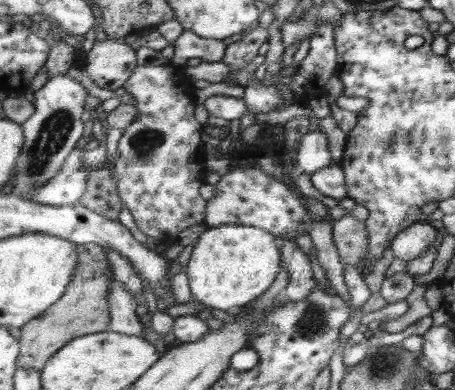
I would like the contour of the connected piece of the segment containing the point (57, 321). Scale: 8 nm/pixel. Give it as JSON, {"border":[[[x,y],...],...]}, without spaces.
{"border":[[[97,243],[77,245],[80,264],[69,290],[57,304],[53,305],[43,317],[36,318],[22,330],[21,368],[43,371],[49,360],[68,345],[88,334],[97,334],[108,330],[111,324],[111,288],[115,279],[115,269],[108,258],[107,250]]]}

